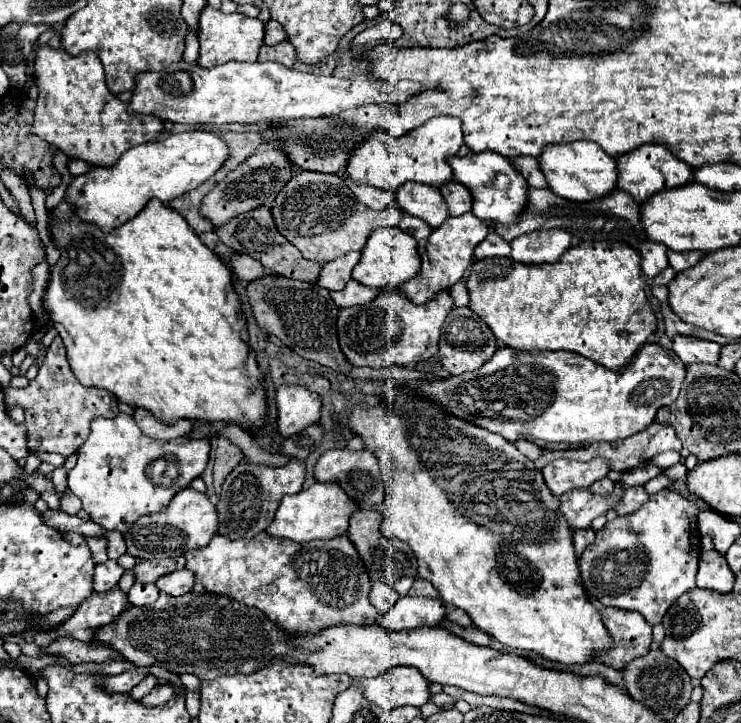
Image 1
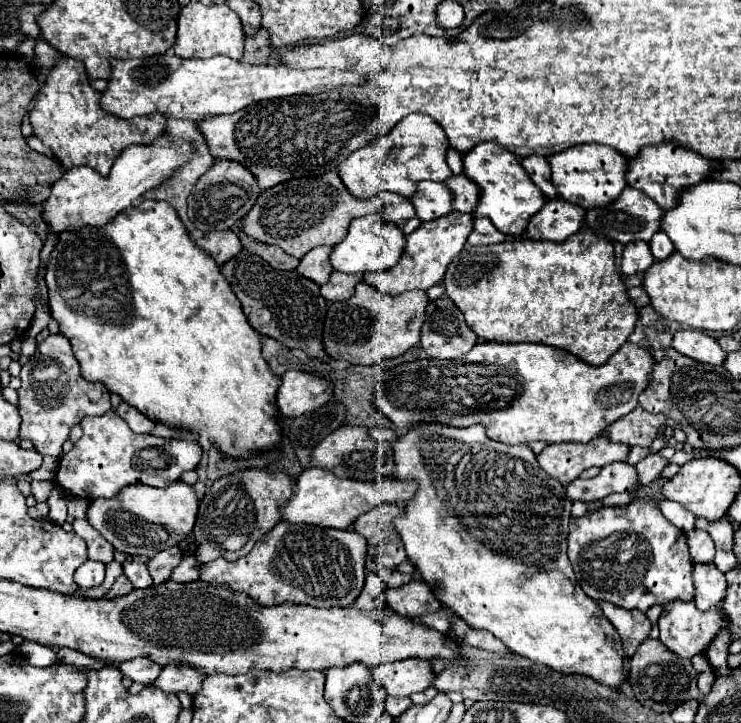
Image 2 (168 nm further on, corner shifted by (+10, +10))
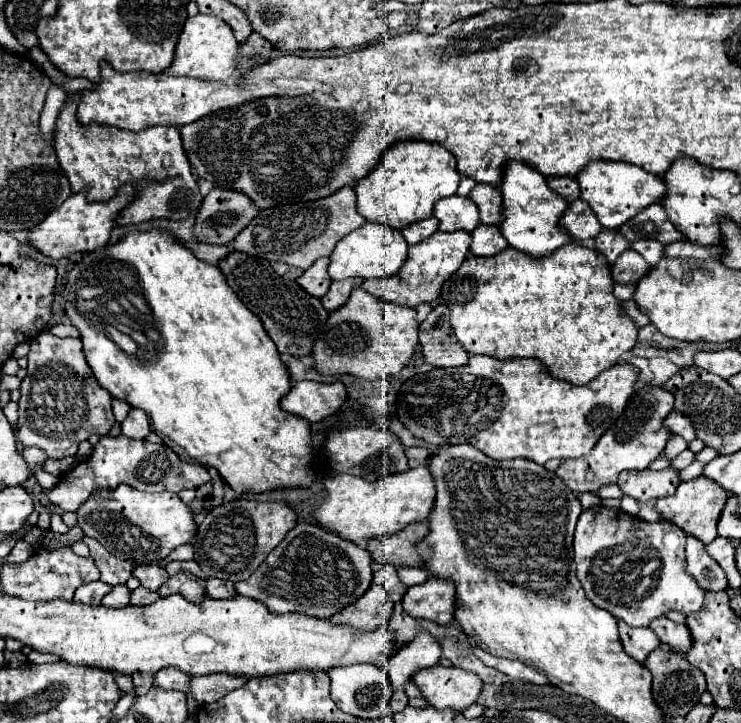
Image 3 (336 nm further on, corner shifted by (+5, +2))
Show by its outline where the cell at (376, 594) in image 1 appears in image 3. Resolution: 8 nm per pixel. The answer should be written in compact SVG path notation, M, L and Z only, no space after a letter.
M372 585L354 605L342 609L334 617L330 617L332 623L346 623L354 629L370 631L386 625L392 617L394 603L386 595L386 589L382 585Z

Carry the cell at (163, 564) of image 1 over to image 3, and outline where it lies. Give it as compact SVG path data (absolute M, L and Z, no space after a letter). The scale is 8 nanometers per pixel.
M178 571L176 575L172 575L162 587L160 587L160 597L166 597L170 593L182 593L184 597L190 597L190 601L200 601L204 597L204 589L202 589L202 579L194 577L188 571Z

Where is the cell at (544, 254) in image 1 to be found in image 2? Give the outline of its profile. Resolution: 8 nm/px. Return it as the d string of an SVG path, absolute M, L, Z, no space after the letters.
M555 197L529 221L529 229L525 231L523 237L535 241L561 243L583 227L583 219L585 219L585 209L571 205L561 197Z

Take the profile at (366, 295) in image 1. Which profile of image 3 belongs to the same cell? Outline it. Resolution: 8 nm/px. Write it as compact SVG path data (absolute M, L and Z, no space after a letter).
M344 279L344 281L332 281L328 293L322 297L322 305L326 311L336 311L342 305L346 305L352 289L360 287L362 279Z

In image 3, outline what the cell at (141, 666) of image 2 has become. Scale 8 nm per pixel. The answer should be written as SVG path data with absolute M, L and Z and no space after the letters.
M160 669L154 675L154 687L160 689L178 689L178 691L186 691L186 681L190 677L186 677L186 673L178 673L178 669Z

